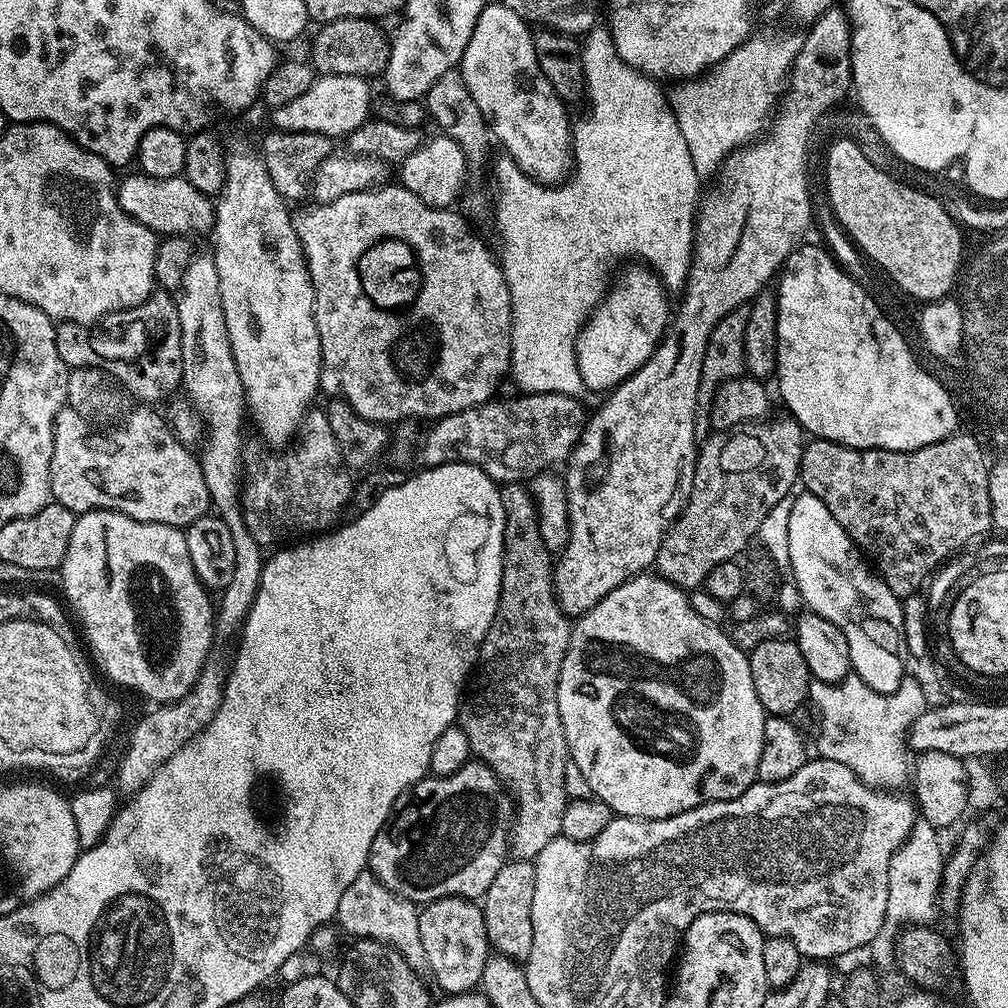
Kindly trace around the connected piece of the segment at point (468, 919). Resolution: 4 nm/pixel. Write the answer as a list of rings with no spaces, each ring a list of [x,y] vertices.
[[[447,896],[423,905],[419,914],[424,962],[427,971],[432,971],[437,986],[446,994],[473,991],[480,983],[490,955],[483,907],[472,898]]]

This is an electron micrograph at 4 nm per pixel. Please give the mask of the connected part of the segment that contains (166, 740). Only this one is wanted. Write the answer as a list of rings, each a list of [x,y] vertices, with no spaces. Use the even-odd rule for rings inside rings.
[[[215,662],[205,664],[196,680],[196,685],[180,700],[171,704],[153,707],[149,716],[144,716],[136,724],[132,737],[128,740],[128,749],[116,768],[115,787],[121,793],[135,794],[147,786],[148,780],[160,769],[174,753],[182,750],[191,740],[195,740],[205,726],[214,718],[220,708],[220,699],[224,696],[226,681],[225,669],[220,669]]]

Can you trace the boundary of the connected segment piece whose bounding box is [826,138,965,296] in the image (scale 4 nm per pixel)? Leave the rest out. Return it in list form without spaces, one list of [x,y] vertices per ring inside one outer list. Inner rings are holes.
[[[833,139],[826,149],[826,200],[852,244],[872,264],[884,264],[909,292],[918,296],[938,296],[944,292],[952,280],[956,263],[965,255],[964,240],[960,237],[961,225],[956,225],[951,214],[934,197],[927,196],[926,191],[909,183],[898,182],[866,162],[866,158],[862,158],[862,150],[858,150],[852,140]]]

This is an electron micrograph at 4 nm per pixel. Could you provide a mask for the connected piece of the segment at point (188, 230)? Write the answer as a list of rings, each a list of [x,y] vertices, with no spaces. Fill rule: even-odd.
[[[143,174],[128,176],[119,181],[116,197],[128,214],[142,226],[164,236],[188,236],[204,232],[216,223],[216,209],[209,197],[200,193],[183,175],[174,178],[150,178]]]

